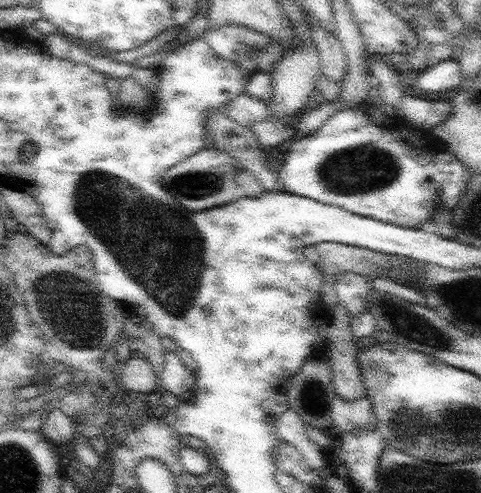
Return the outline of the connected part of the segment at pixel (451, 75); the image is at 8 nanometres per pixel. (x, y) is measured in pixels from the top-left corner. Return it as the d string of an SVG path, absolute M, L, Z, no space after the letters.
M454 58L440 61L434 66L429 67L422 74L419 74L419 81L415 81L417 88L427 91L427 93L445 93L455 89L464 79L460 70L460 65Z

